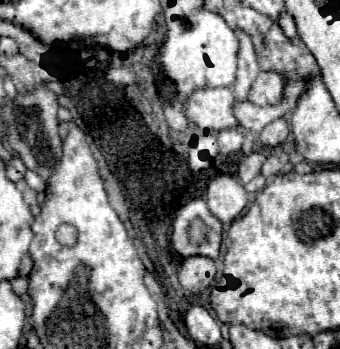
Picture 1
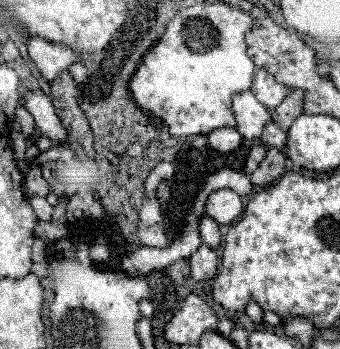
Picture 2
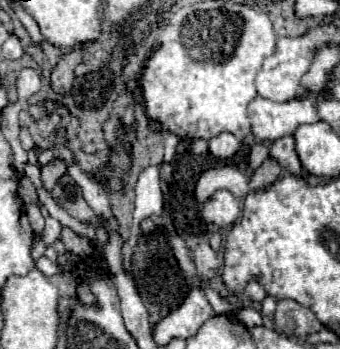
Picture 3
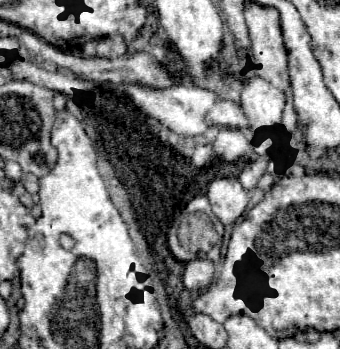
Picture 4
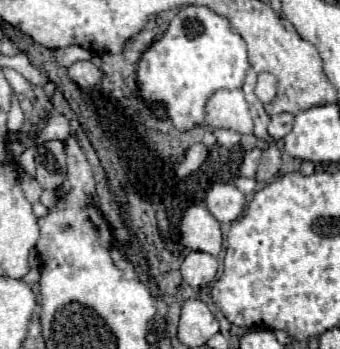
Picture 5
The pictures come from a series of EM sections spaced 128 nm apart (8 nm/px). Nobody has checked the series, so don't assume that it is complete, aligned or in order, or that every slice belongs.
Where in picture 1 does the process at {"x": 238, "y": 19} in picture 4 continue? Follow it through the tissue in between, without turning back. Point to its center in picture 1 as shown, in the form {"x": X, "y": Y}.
{"x": 248, "y": 68}

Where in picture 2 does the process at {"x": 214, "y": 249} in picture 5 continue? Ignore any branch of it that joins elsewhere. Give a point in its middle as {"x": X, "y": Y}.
{"x": 210, "y": 232}

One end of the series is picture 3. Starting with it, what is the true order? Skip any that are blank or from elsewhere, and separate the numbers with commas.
3, 2, 5, 1, 4

